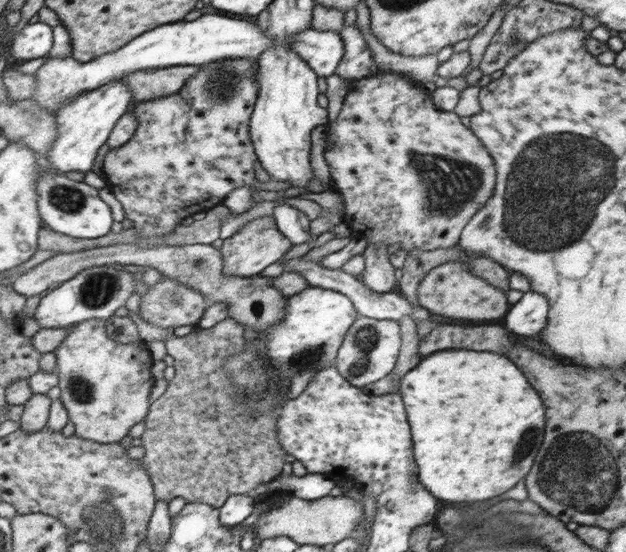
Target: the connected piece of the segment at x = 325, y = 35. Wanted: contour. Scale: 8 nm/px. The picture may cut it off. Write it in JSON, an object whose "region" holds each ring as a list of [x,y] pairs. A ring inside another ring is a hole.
{"region":[[[306,28],[290,41],[290,48],[306,60],[318,76],[334,74],[345,54],[344,42],[332,31],[318,32]]]}

